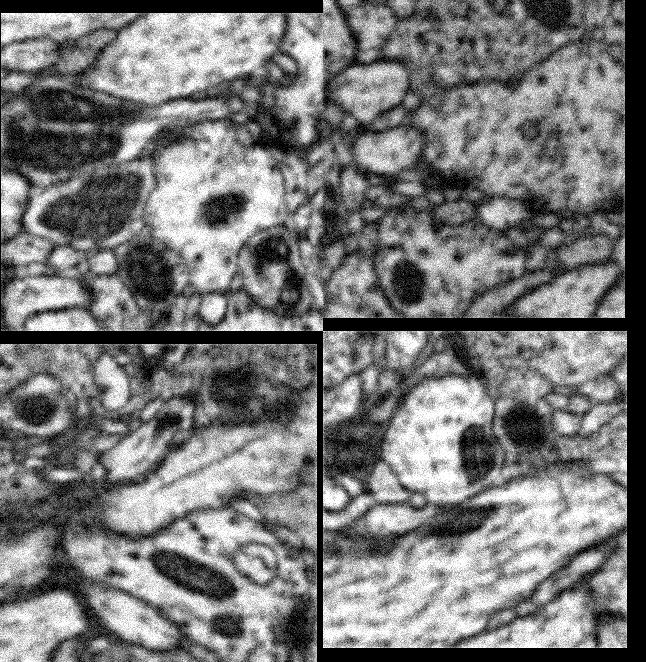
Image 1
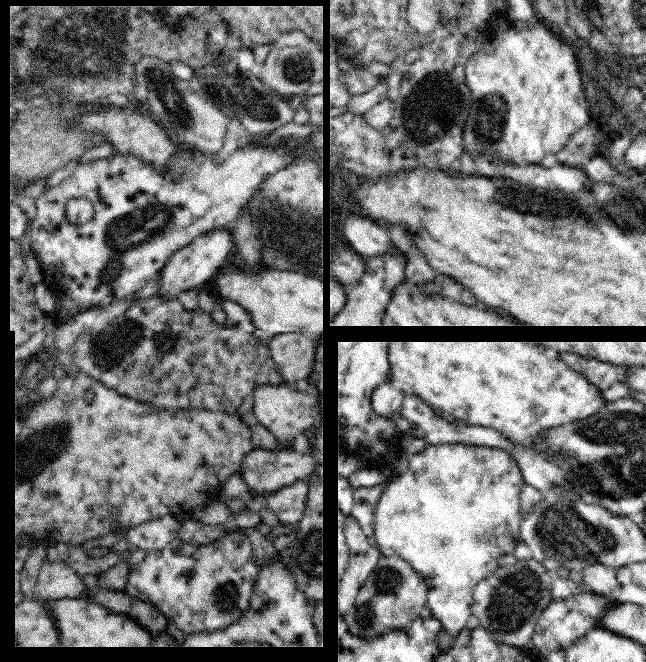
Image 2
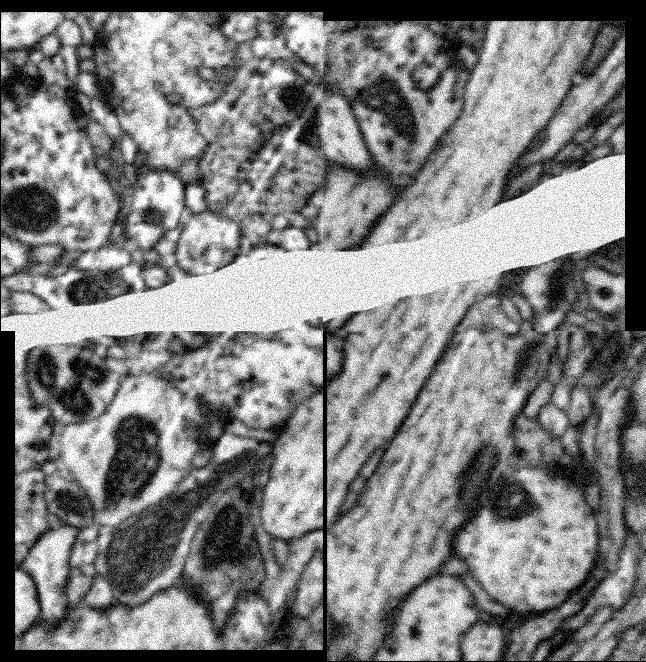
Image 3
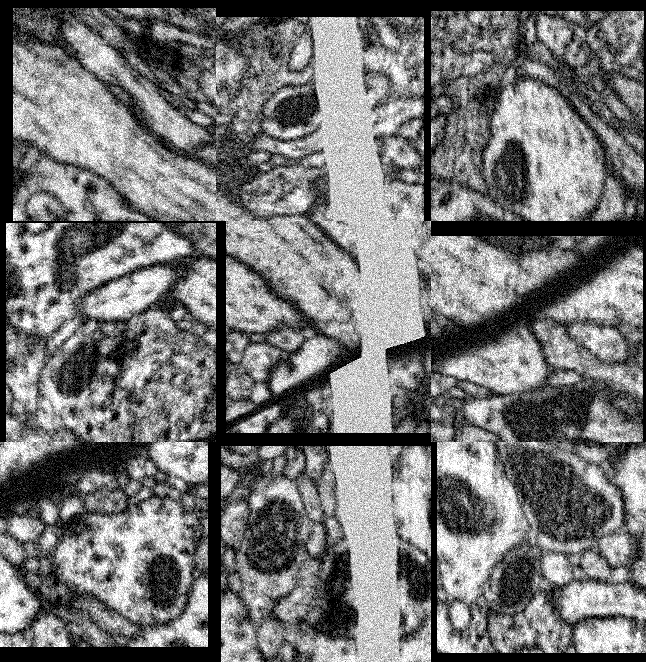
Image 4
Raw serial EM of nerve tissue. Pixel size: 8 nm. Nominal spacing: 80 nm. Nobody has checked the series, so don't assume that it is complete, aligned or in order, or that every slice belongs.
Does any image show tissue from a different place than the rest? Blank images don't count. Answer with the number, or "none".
none

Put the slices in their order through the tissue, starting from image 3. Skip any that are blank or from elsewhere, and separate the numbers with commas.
3, 4, 1, 2

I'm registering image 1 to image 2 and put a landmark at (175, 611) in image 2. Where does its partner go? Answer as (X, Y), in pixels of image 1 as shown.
(464, 293)

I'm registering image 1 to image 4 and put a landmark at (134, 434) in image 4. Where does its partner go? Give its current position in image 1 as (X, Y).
(496, 70)

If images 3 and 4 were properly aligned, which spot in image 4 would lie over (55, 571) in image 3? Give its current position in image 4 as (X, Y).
(579, 600)

